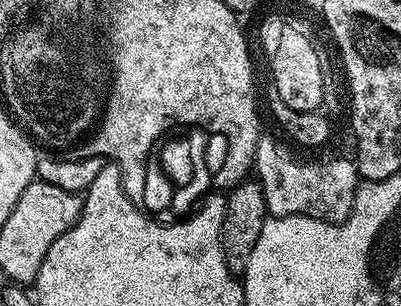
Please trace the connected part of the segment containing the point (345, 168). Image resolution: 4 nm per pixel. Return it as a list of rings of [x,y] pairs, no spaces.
[[[268,142],[261,143],[256,149],[254,176],[262,186],[269,216],[309,216],[325,220],[328,224],[343,224],[348,219],[362,180],[351,159],[328,160],[325,164],[299,164],[283,156]]]

